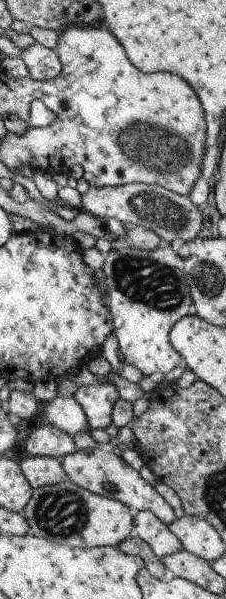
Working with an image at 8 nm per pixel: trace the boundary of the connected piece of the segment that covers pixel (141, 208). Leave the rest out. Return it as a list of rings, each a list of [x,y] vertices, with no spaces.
[[[128,184],[125,186],[106,186],[97,188],[90,186],[81,195],[81,211],[95,215],[102,221],[114,217],[124,225],[131,223],[144,226],[157,233],[164,241],[182,239],[185,243],[194,245],[196,236],[202,226],[201,211],[192,203],[188,196],[181,196],[173,190],[162,189],[159,185]]]

